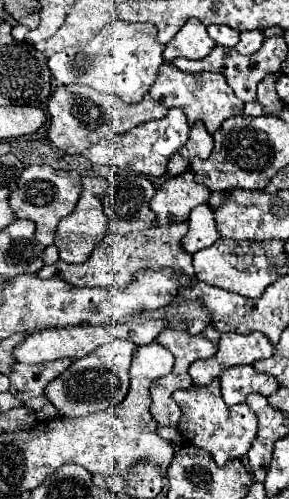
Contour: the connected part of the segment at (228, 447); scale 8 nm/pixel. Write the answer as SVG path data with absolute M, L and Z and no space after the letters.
M212 381L210 385L198 387L192 385L188 389L178 389L174 391L174 401L178 403L178 407L182 409L182 417L178 423L178 431L182 433L182 437L186 441L192 441L198 449L208 451L212 457L216 457L214 461L222 467L228 461L240 459L242 455L248 453L250 443L256 437L256 417L254 411L246 405L226 405L222 395L220 395L220 381Z

